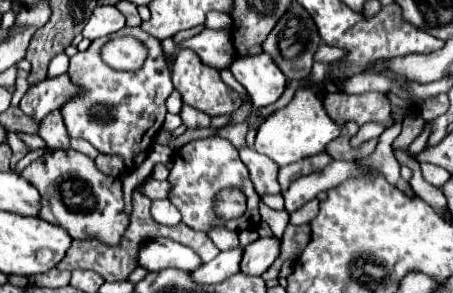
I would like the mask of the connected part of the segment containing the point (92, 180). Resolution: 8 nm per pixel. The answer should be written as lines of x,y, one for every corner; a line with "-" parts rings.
75,149
45,153
23,169
21,175
41,193
41,219
65,227
73,239
93,237
107,245
119,245
129,225
129,217
123,211
125,203
119,177
101,173
93,159

